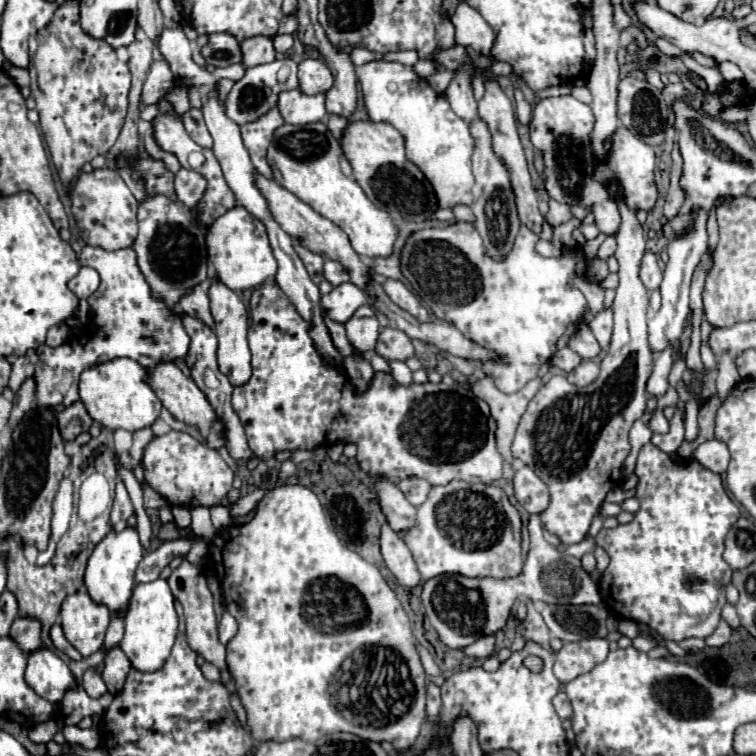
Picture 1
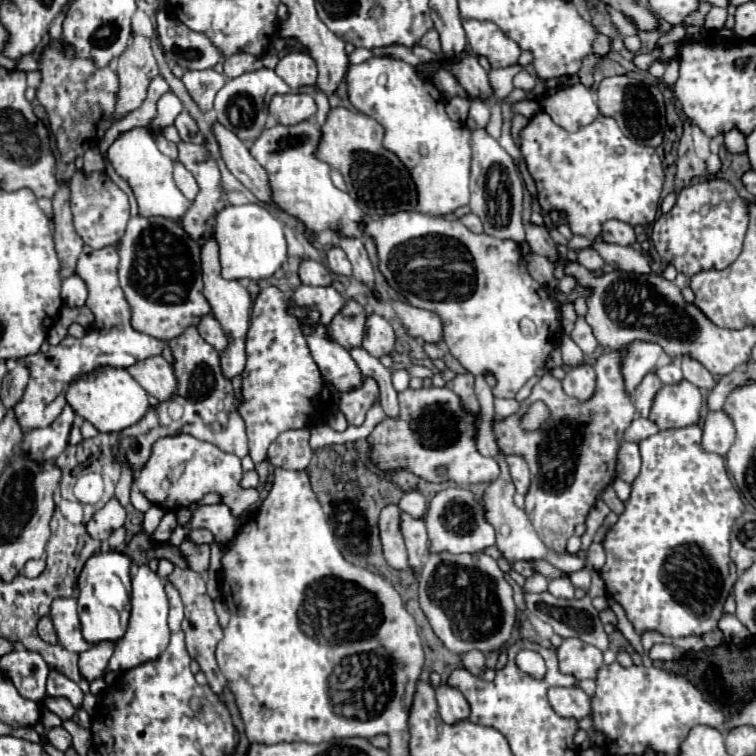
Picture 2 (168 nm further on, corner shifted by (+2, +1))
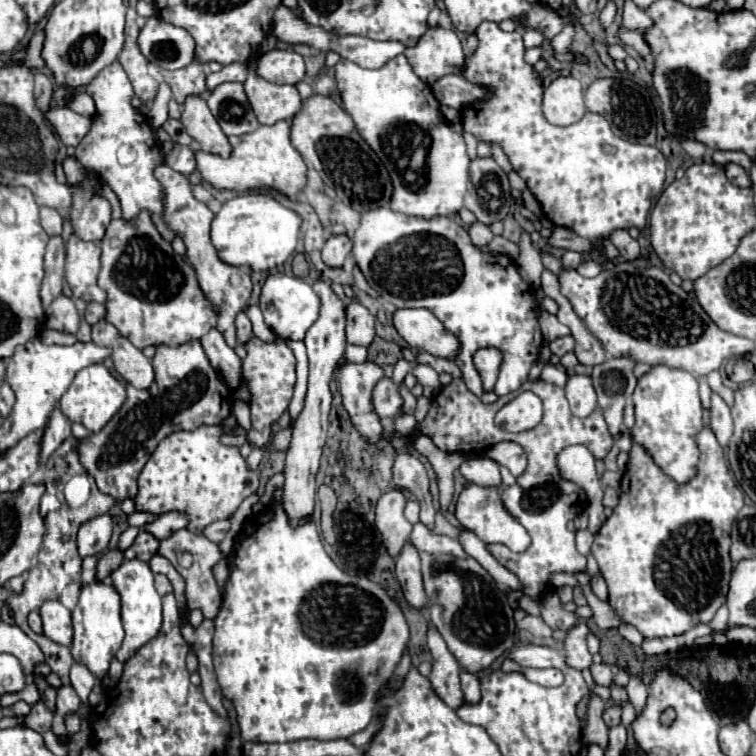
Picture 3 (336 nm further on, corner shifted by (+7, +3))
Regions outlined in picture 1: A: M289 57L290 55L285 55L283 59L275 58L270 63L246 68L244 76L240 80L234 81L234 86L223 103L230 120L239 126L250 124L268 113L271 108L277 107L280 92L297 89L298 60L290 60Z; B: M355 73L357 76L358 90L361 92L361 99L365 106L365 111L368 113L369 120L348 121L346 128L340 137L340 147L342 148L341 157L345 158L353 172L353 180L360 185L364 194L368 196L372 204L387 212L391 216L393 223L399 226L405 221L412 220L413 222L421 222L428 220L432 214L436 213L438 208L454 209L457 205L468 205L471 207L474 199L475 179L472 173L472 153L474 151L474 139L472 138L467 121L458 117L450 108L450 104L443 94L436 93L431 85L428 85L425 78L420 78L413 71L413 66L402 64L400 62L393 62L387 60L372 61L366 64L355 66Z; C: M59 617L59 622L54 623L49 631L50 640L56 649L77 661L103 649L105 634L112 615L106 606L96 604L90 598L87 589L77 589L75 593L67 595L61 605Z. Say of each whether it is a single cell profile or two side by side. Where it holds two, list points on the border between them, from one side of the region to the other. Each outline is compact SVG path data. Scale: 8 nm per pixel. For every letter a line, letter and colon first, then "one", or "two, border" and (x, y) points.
A: one
B: two, border (369, 120), (386, 121), (403, 137), (404, 154), (423, 173), (433, 190), (439, 207)
C: two, border (59, 621), (63, 636), (82, 657)

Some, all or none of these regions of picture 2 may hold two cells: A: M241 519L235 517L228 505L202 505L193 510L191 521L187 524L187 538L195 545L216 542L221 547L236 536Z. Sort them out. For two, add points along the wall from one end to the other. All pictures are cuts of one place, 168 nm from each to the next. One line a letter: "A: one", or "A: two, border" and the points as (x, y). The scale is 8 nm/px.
A: two, border (187, 530), (189, 528), (206, 528), (215, 541)

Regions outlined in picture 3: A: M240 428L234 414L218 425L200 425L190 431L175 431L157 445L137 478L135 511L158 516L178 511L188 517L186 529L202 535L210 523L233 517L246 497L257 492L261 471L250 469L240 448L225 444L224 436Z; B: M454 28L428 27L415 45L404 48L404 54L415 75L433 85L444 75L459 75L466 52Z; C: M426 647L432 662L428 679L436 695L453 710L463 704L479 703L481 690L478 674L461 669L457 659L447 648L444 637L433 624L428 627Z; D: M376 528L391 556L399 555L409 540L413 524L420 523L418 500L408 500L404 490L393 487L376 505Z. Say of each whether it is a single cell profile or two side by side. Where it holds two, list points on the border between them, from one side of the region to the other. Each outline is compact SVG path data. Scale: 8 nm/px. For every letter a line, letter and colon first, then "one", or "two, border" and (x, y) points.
A: one
B: one
C: two, border (462, 670), (459, 674), (459, 683), (464, 703)
D: two, border (408, 500), (404, 506), (403, 516), (412, 524)

